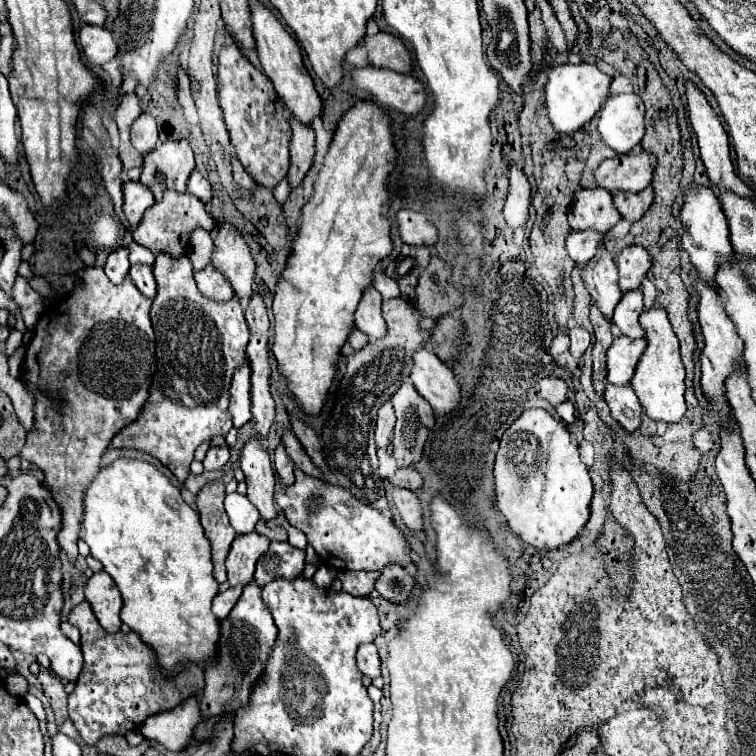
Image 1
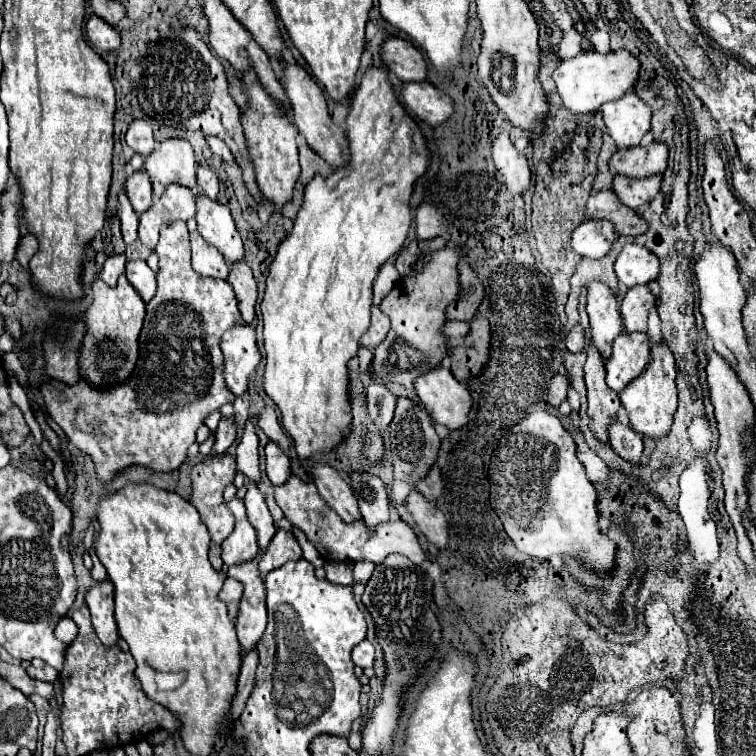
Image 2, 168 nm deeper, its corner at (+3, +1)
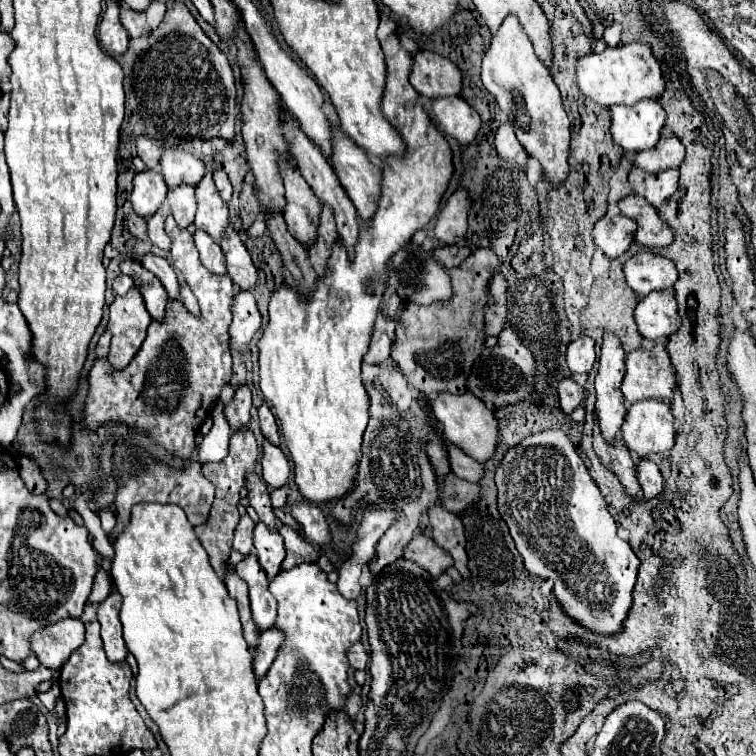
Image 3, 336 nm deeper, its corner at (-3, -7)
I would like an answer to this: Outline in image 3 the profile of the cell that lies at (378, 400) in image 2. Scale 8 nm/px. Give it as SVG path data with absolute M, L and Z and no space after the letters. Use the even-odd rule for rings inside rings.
M384 364L380 366L380 384L388 394L390 404L394 404L400 412L406 412L414 400L414 392L408 388L406 378L402 376L402 372L396 370L388 370Z

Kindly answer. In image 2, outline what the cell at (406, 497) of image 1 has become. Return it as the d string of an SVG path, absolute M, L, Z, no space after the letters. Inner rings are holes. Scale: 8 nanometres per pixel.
M412 492L412 496L408 496L406 508L412 512L418 528L426 534L428 542L444 550L448 544L448 524L446 524L444 514L420 492Z

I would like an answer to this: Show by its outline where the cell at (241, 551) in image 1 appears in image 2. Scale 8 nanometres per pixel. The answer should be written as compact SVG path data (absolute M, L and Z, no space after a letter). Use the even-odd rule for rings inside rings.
M238 520L234 524L234 530L230 536L222 542L222 560L226 566L240 564L246 560L252 560L258 556L258 544L256 544L256 532L248 524L248 520Z

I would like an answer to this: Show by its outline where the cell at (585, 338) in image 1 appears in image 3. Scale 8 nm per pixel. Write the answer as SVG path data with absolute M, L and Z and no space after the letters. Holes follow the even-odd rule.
M580 334L580 338L568 346L566 352L568 368L572 370L572 374L588 374L594 366L594 360L596 360L594 340L586 334Z

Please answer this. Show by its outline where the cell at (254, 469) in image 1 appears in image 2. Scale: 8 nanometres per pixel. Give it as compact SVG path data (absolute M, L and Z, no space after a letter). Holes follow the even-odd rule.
M248 482L246 488L248 488L246 498L244 498L246 516L248 516L248 522L256 530L258 548L260 548L260 552L264 552L276 534L276 526L274 526L274 520L268 512L268 506L266 506L266 500L264 500L264 494L260 492L260 488L252 482Z

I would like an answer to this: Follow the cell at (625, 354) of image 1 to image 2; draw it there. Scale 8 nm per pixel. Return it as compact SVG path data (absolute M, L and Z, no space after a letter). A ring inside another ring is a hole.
M622 332L614 340L614 352L606 364L606 384L622 392L650 364L650 340L646 332Z

